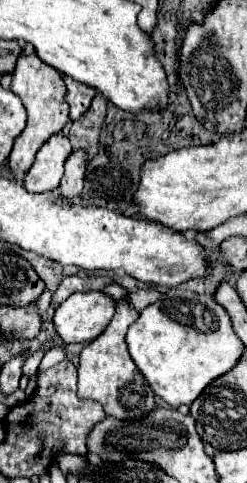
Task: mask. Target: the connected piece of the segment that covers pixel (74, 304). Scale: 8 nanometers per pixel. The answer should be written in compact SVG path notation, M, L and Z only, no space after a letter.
M103 291L73 293L53 315L55 331L67 345L93 341L109 325L115 305L117 301Z

